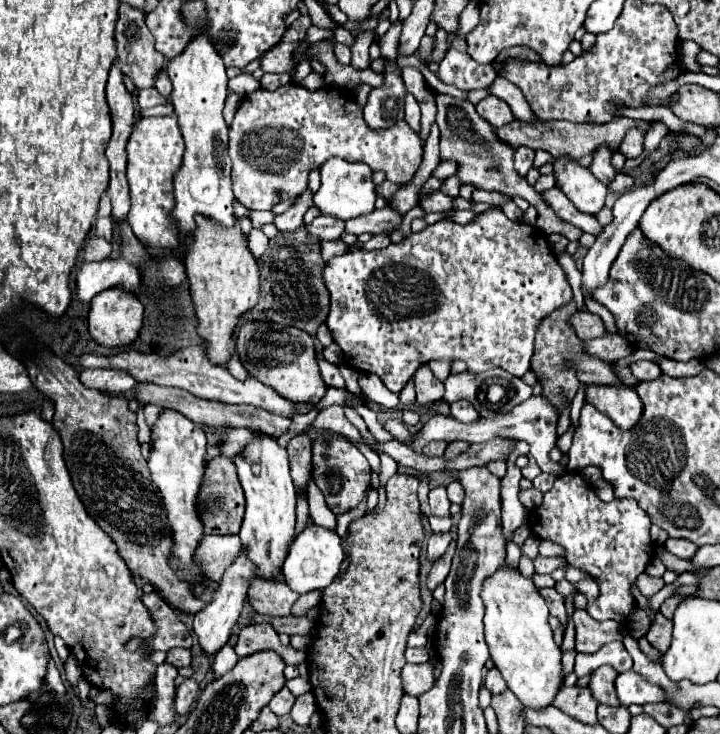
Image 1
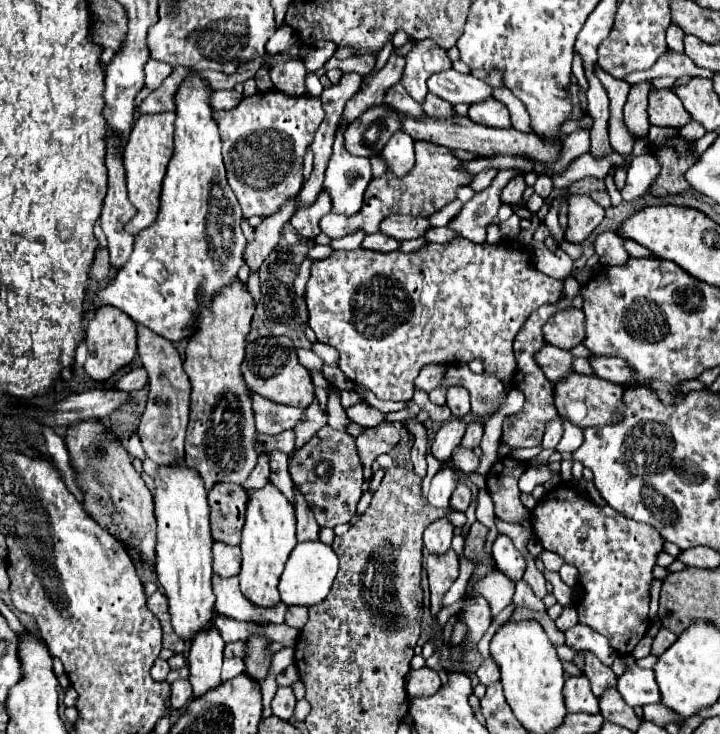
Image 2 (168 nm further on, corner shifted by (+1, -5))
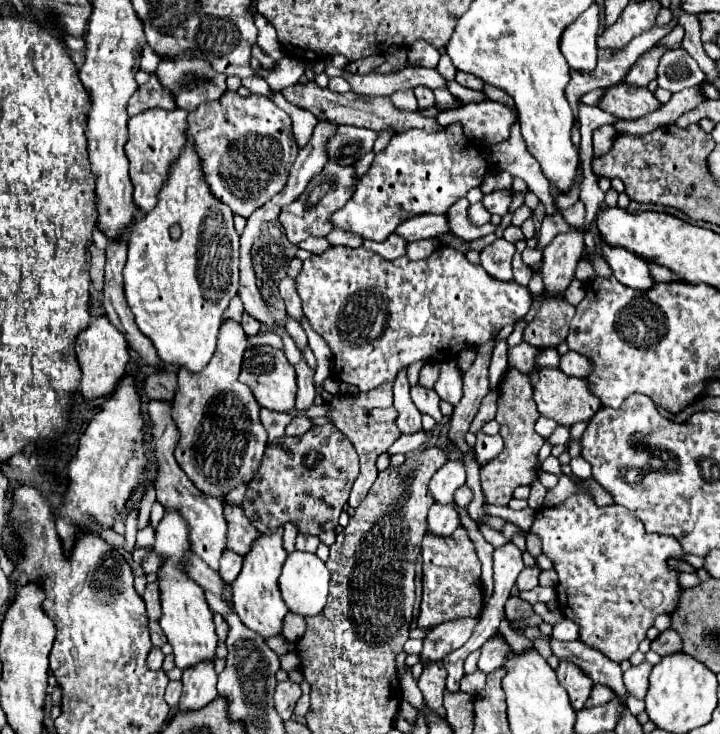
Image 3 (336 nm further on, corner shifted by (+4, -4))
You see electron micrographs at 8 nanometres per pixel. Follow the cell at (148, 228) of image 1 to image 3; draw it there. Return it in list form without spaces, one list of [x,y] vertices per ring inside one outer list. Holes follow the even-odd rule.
[[[174,108],[174,110],[146,110],[138,116],[128,120],[130,138],[126,142],[126,156],[130,160],[130,180],[134,186],[134,202],[146,214],[158,202],[158,192],[168,180],[168,168],[178,160],[184,144],[186,144],[186,130],[188,130],[188,112]]]

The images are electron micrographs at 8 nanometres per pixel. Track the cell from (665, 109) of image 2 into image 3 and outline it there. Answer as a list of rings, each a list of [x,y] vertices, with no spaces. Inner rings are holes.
[[[622,82],[606,88],[596,106],[620,120],[636,120],[654,112],[662,104],[654,98],[652,92],[648,92],[648,88],[634,88]]]

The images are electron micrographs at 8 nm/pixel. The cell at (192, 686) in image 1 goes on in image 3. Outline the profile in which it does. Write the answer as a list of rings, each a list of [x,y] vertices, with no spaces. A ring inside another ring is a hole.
[[[168,682],[168,686],[166,686],[166,694],[164,694],[164,700],[168,702],[170,708],[176,708],[176,706],[178,706],[180,696],[182,696],[182,684],[180,684],[180,682]]]

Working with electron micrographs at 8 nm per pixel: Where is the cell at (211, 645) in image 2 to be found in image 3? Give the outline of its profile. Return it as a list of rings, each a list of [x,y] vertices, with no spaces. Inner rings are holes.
[[[212,662],[198,664],[194,668],[184,670],[182,684],[184,684],[184,692],[182,692],[180,704],[178,704],[178,708],[182,712],[200,710],[200,708],[210,704],[218,696],[216,672],[214,672]]]

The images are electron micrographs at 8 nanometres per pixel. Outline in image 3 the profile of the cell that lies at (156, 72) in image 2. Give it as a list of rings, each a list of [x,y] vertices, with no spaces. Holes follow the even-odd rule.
[[[144,42],[142,48],[140,48],[140,68],[146,70],[148,74],[154,74],[154,68],[160,64],[160,56]]]

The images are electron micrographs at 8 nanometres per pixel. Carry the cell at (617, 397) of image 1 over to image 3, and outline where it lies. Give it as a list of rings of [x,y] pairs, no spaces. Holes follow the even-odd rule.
[[[542,368],[538,372],[538,382],[534,382],[534,402],[542,416],[552,418],[564,426],[572,426],[576,422],[588,422],[600,408],[598,398],[594,398],[594,394],[588,392],[584,378],[570,378],[570,376],[566,378],[566,374],[560,372],[558,368]]]

